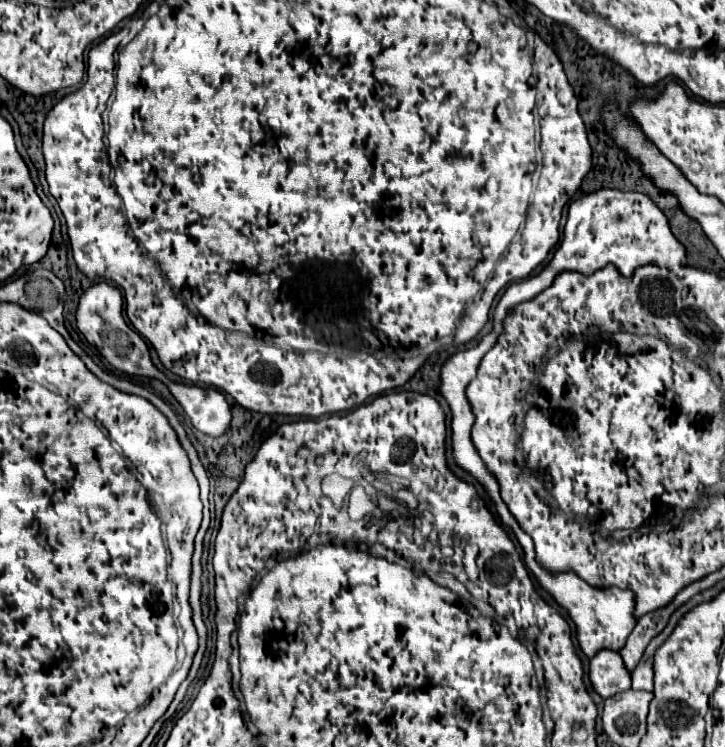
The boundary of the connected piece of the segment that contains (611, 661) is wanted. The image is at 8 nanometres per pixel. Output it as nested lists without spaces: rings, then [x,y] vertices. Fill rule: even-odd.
[[[599,650],[591,658],[589,680],[601,698],[609,698],[631,688],[631,674],[627,668],[623,668],[623,660],[619,660],[619,654],[613,650]]]

